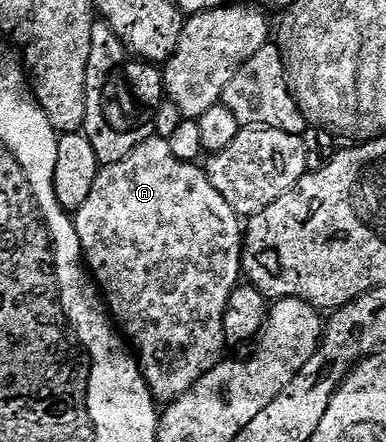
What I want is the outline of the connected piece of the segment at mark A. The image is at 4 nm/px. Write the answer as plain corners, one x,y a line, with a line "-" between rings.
157,136
150,137
144,143
136,146
124,159
120,159
111,165
102,165
96,175
96,183
92,183
92,195
88,195
88,199
84,199
82,206
73,214
74,226
82,244
84,264
100,290
111,318
117,322
121,332
131,342
134,340
138,344
136,357
140,362
142,376
145,378
152,396
160,403
169,403
187,394
206,372
210,372
217,365
222,364
224,360
222,352
228,349
225,337
226,308
228,307
229,297
240,284
240,278
244,273
242,267
243,222
240,220
238,212
226,202
224,195
212,185
205,168
199,167
197,169
198,167
197,164
178,159
172,153
169,140

